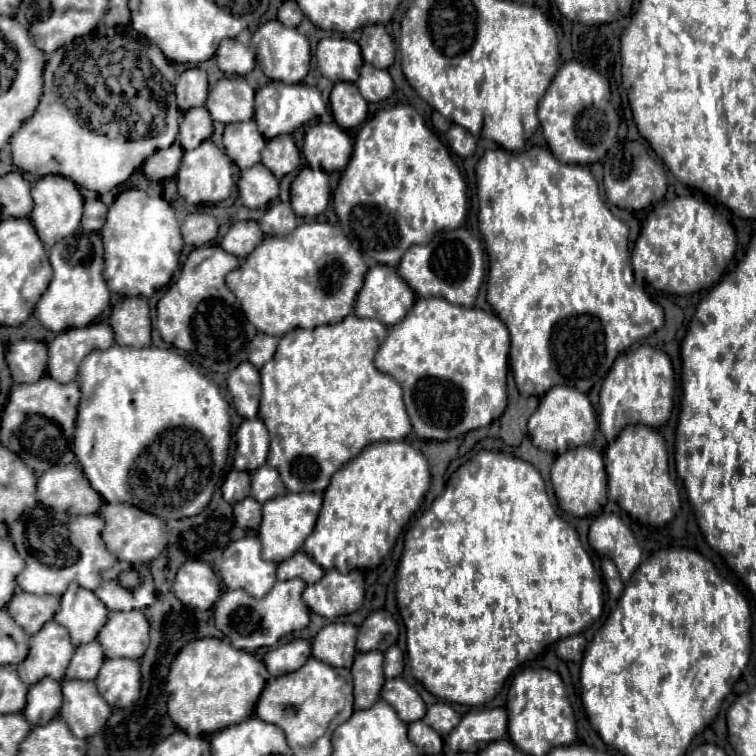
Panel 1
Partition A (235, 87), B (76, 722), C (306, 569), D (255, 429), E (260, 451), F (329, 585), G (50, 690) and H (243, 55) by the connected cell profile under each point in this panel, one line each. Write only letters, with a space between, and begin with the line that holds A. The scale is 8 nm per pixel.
A
B
C
D E
F
G
H

